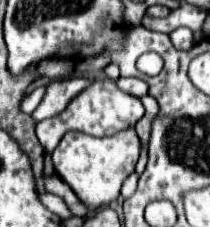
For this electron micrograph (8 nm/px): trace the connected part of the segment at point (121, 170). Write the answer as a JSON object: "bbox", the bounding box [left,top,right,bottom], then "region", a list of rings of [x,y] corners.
{"bbox":[51,129,139,209],"region":[[[135,129],[97,139],[79,131],[69,131],[51,153],[55,173],[77,193],[77,197],[93,209],[105,207],[119,197],[123,181],[133,173],[139,159],[139,137]]]}

